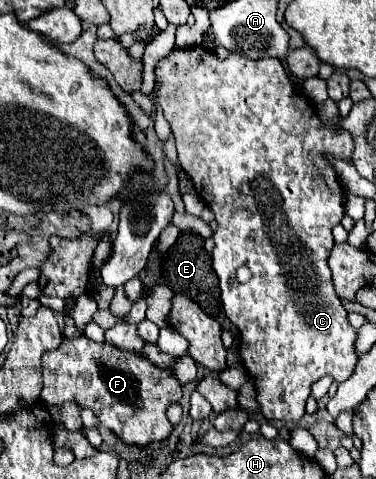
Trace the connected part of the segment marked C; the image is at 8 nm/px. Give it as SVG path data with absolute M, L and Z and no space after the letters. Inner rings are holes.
M194 46L194 48L172 48L168 52L168 56L164 56L162 60L158 60L156 64L156 96L154 96L154 104L162 108L164 118L168 120L174 140L176 140L176 148L178 148L178 158L180 164L184 168L184 172L192 178L196 192L204 198L204 202L208 202L210 210L216 214L216 222L218 228L214 232L214 252L212 252L212 268L220 280L220 298L222 298L222 306L224 306L224 314L228 316L228 320L238 328L240 336L242 336L242 346L240 346L240 356L244 360L244 366L248 368L248 372L254 376L254 384L258 390L258 402L260 402L260 412L270 418L270 420L300 420L304 416L304 406L306 400L310 396L310 386L322 378L324 374L334 376L336 382L344 382L352 376L354 366L358 362L356 354L354 354L354 340L356 340L356 330L348 324L346 320L346 310L342 308L340 298L334 292L332 286L332 276L330 276L330 268L326 264L326 258L334 246L332 240L332 228L336 224L340 224L342 216L344 216L344 196L346 192L342 190L342 184L338 180L338 172L334 168L334 164L324 156L324 154L332 154L340 160L346 162L354 162L352 160L352 152L354 152L354 144L352 144L352 136L348 136L348 132L344 132L344 128L340 128L340 116L338 116L338 124L336 128L328 126L322 122L318 110L314 108L314 104L302 94L298 94L298 90L292 86L286 68L282 64L282 60L276 58L260 58L260 60L250 60L246 56L240 54L228 54L228 58L220 60L212 50L202 48L202 46ZM240 266L246 266L250 270L250 280L246 284L240 284L236 280L236 270Z

